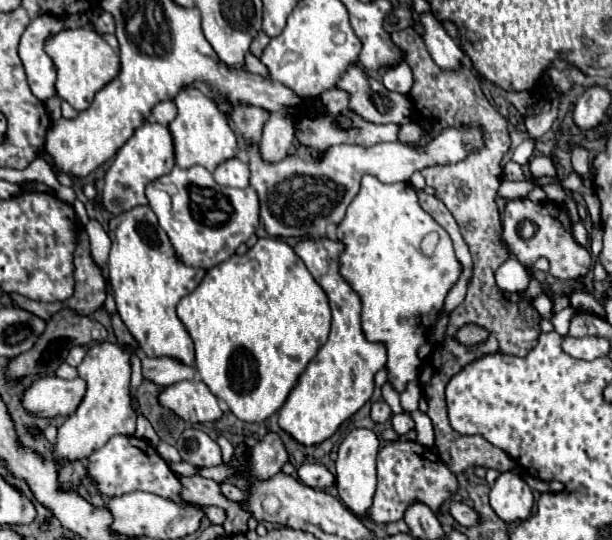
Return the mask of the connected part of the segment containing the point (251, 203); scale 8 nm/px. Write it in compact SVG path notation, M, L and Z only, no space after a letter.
M174 166L174 170L162 176L160 182L174 184L178 188L178 192L170 198L170 210L166 216L162 216L164 220L160 220L160 226L170 236L178 258L188 266L210 270L228 260L236 252L236 248L254 234L260 222L258 196L254 188L220 186L202 166L192 166L188 170Z

